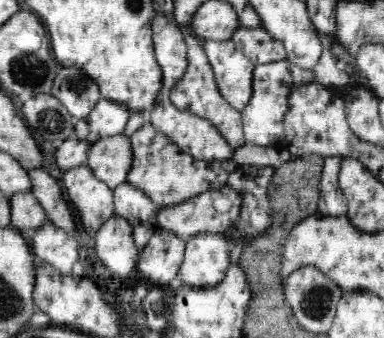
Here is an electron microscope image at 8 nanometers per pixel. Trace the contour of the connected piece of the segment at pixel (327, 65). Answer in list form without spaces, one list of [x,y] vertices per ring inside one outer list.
[[[319,35],[319,42],[322,45],[322,57],[312,68],[315,83],[325,88],[334,88],[347,85],[351,80],[349,71],[339,67],[337,61],[332,57],[332,42],[325,35]]]

